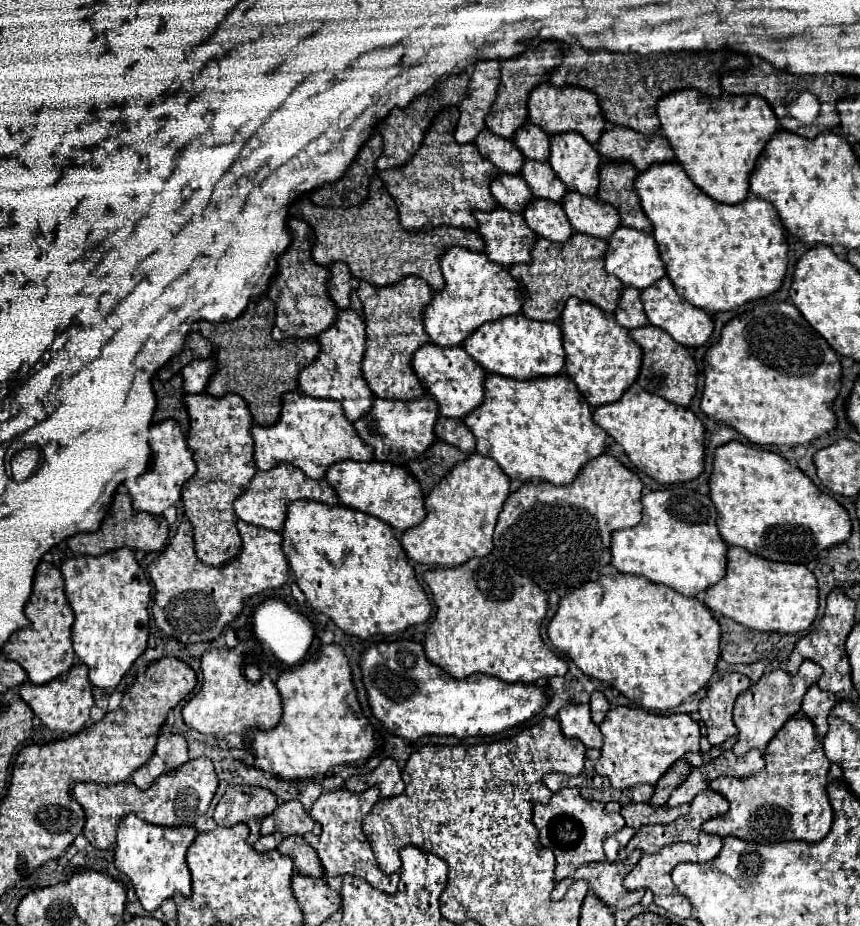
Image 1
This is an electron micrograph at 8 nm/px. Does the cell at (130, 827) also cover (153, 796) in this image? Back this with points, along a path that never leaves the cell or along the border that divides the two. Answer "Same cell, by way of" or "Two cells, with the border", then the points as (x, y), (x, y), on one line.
Two cells, with the border (113, 848), (116, 844), (119, 824), (123, 821), (123, 818), (132, 813), (136, 814), (141, 820), (149, 822), (149, 824), (180, 827)

